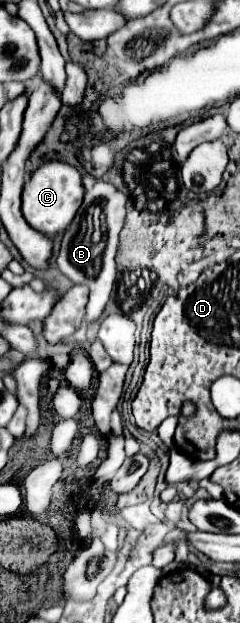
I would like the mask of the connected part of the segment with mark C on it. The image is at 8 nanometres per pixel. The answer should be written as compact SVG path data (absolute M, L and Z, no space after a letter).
M49 161L41 165L31 175L31 179L23 185L21 213L35 231L47 237L55 237L59 231L65 231L69 227L77 209L81 207L81 199L83 199L81 173L73 165L67 165L61 161Z

